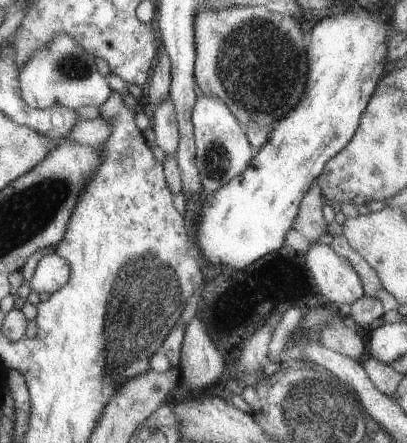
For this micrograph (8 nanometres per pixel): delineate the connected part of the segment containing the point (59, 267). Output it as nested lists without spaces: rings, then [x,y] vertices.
[[[58,253],[45,255],[40,258],[33,277],[29,280],[31,291],[36,294],[48,292],[54,294],[66,284],[70,276],[70,265]]]

